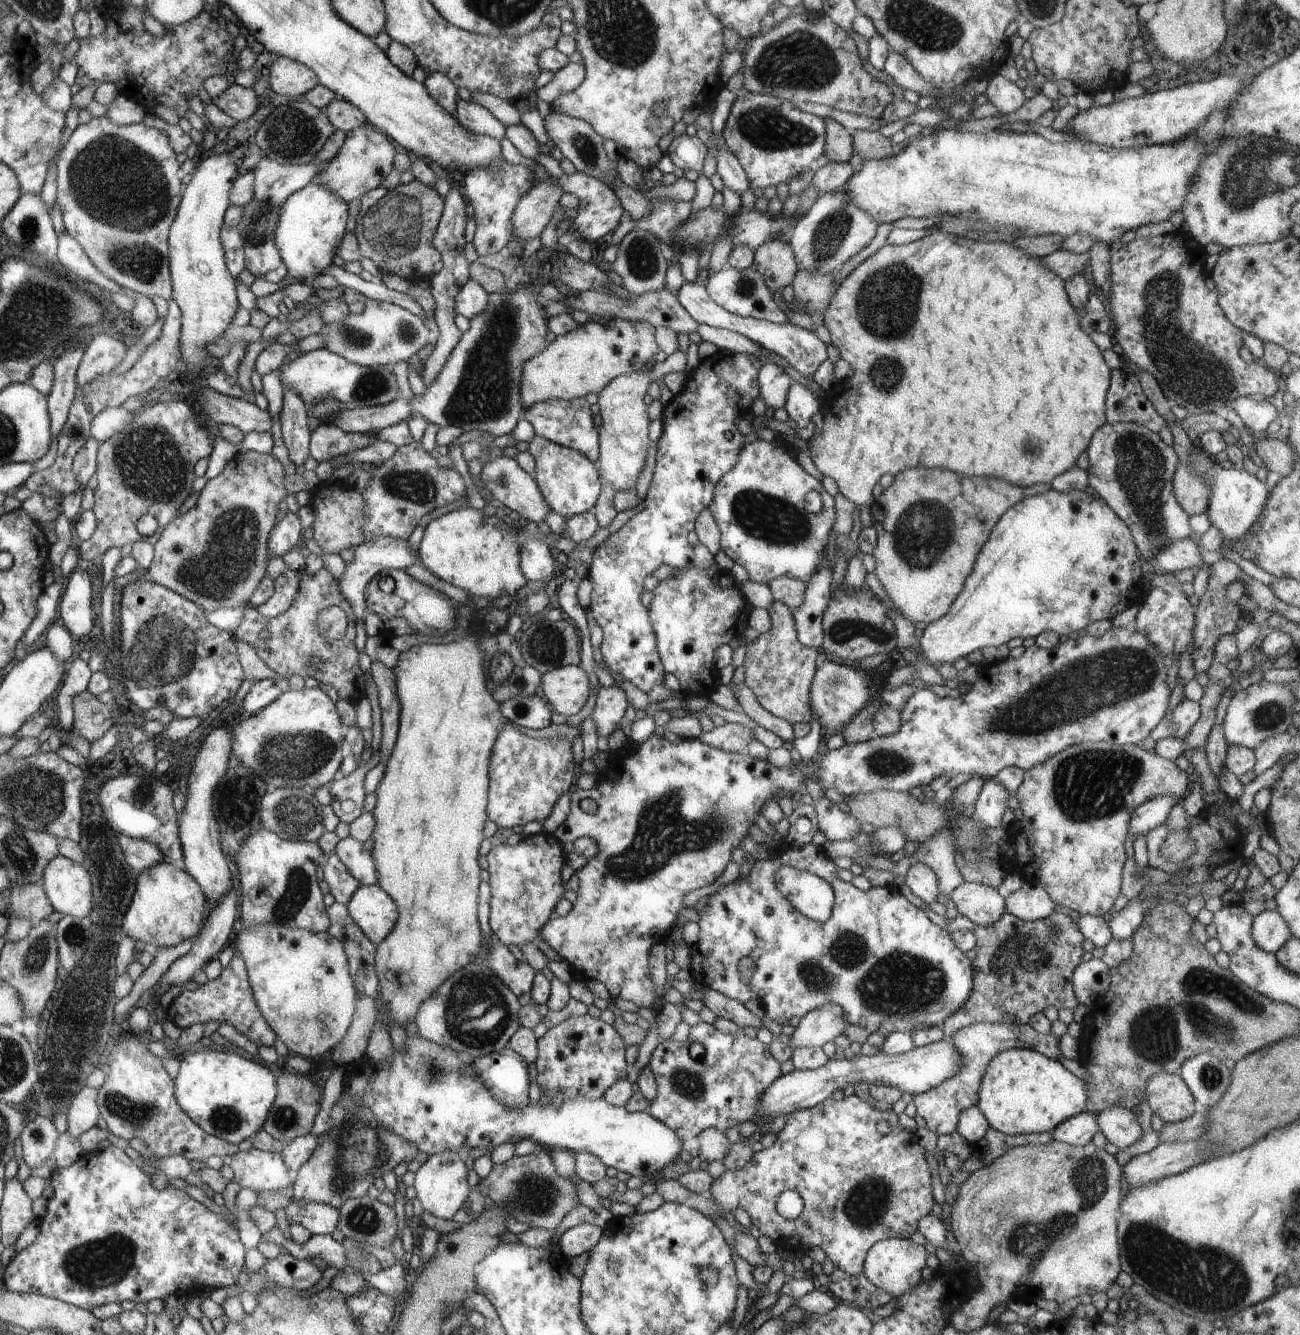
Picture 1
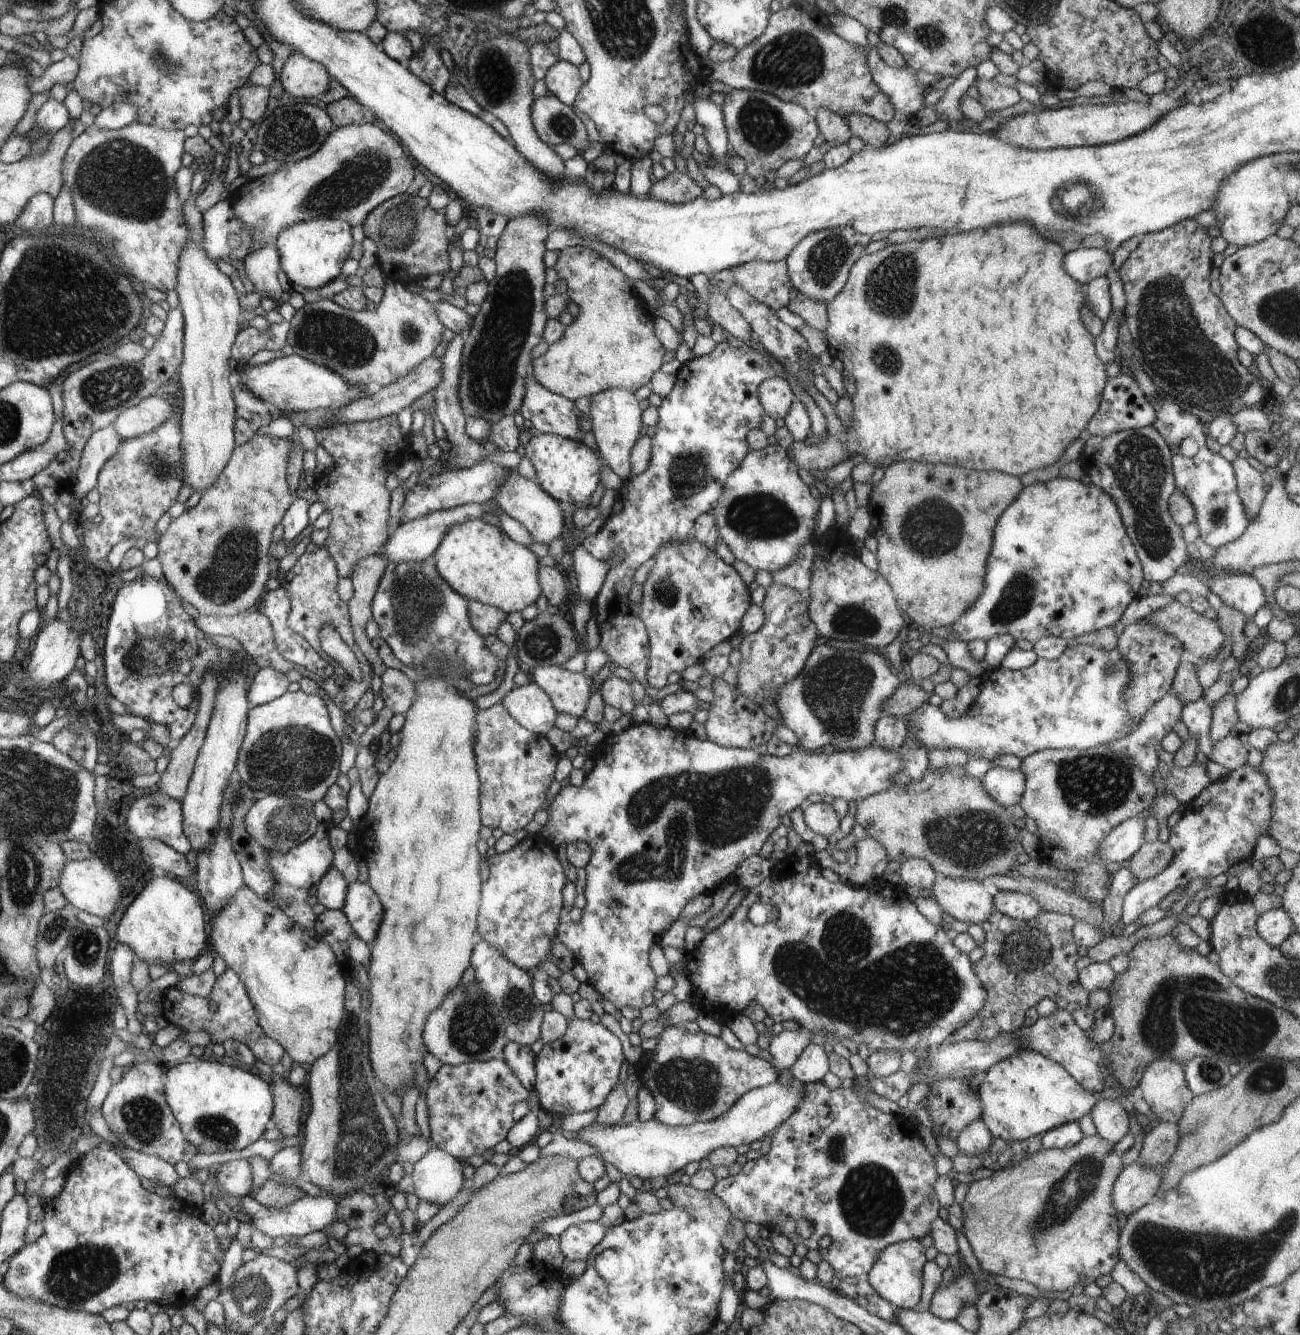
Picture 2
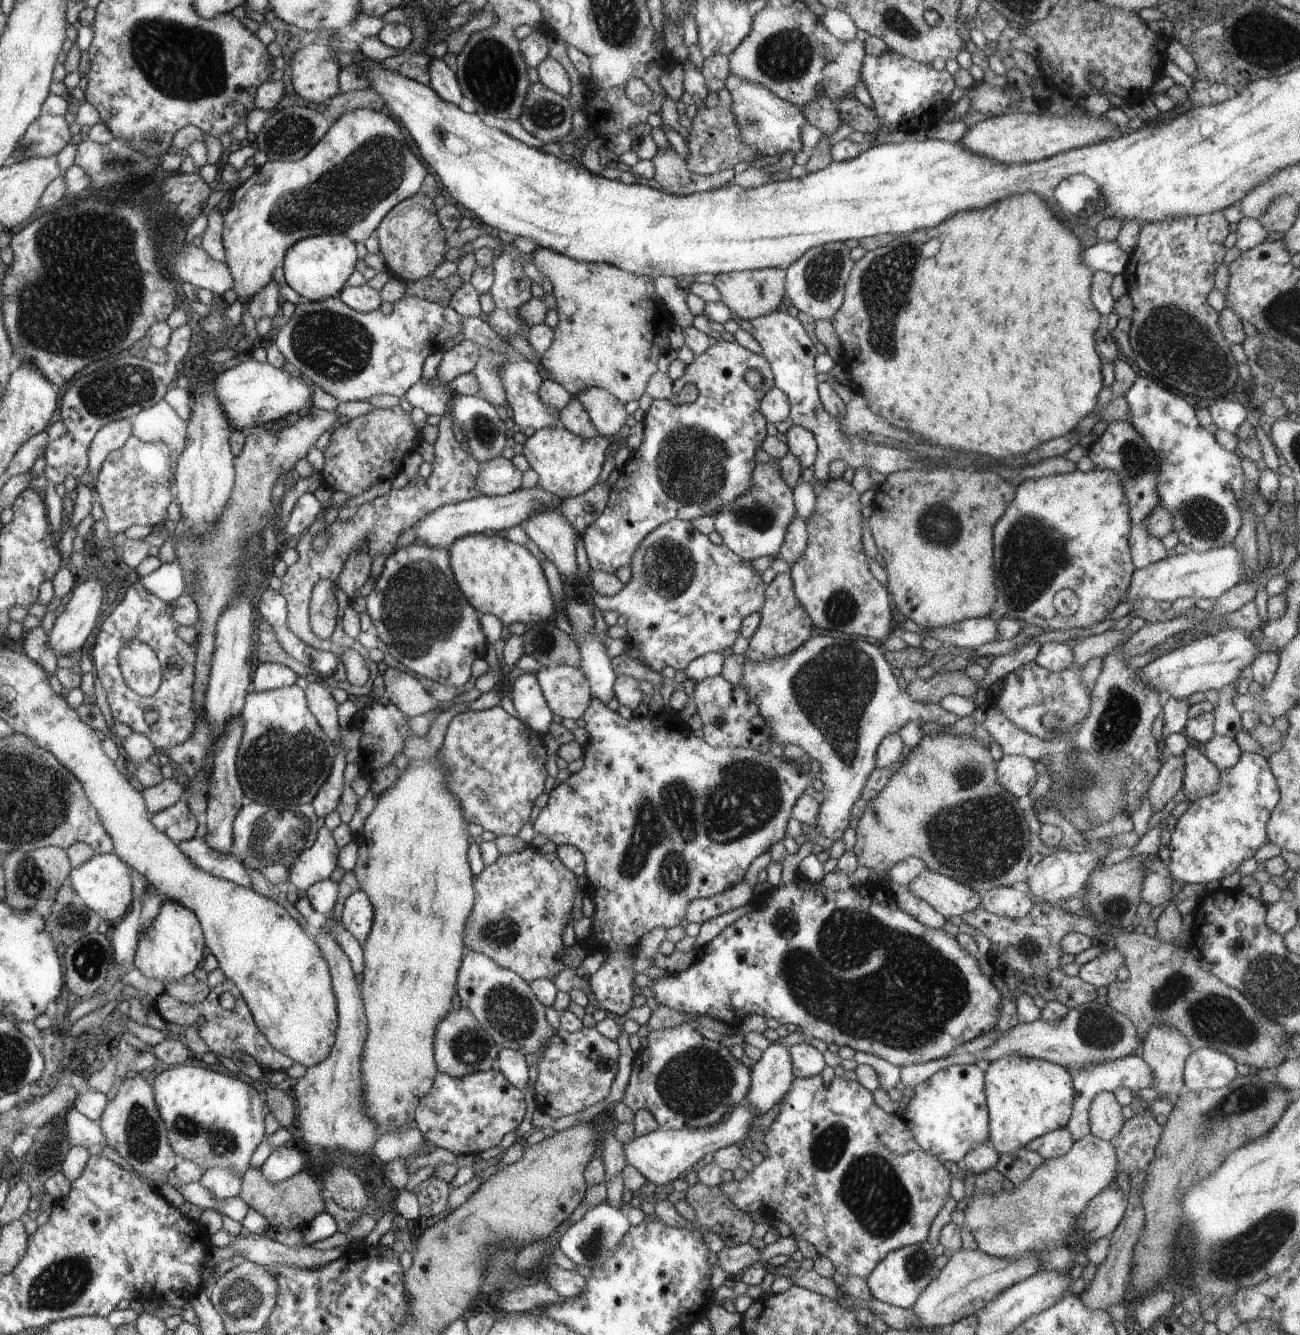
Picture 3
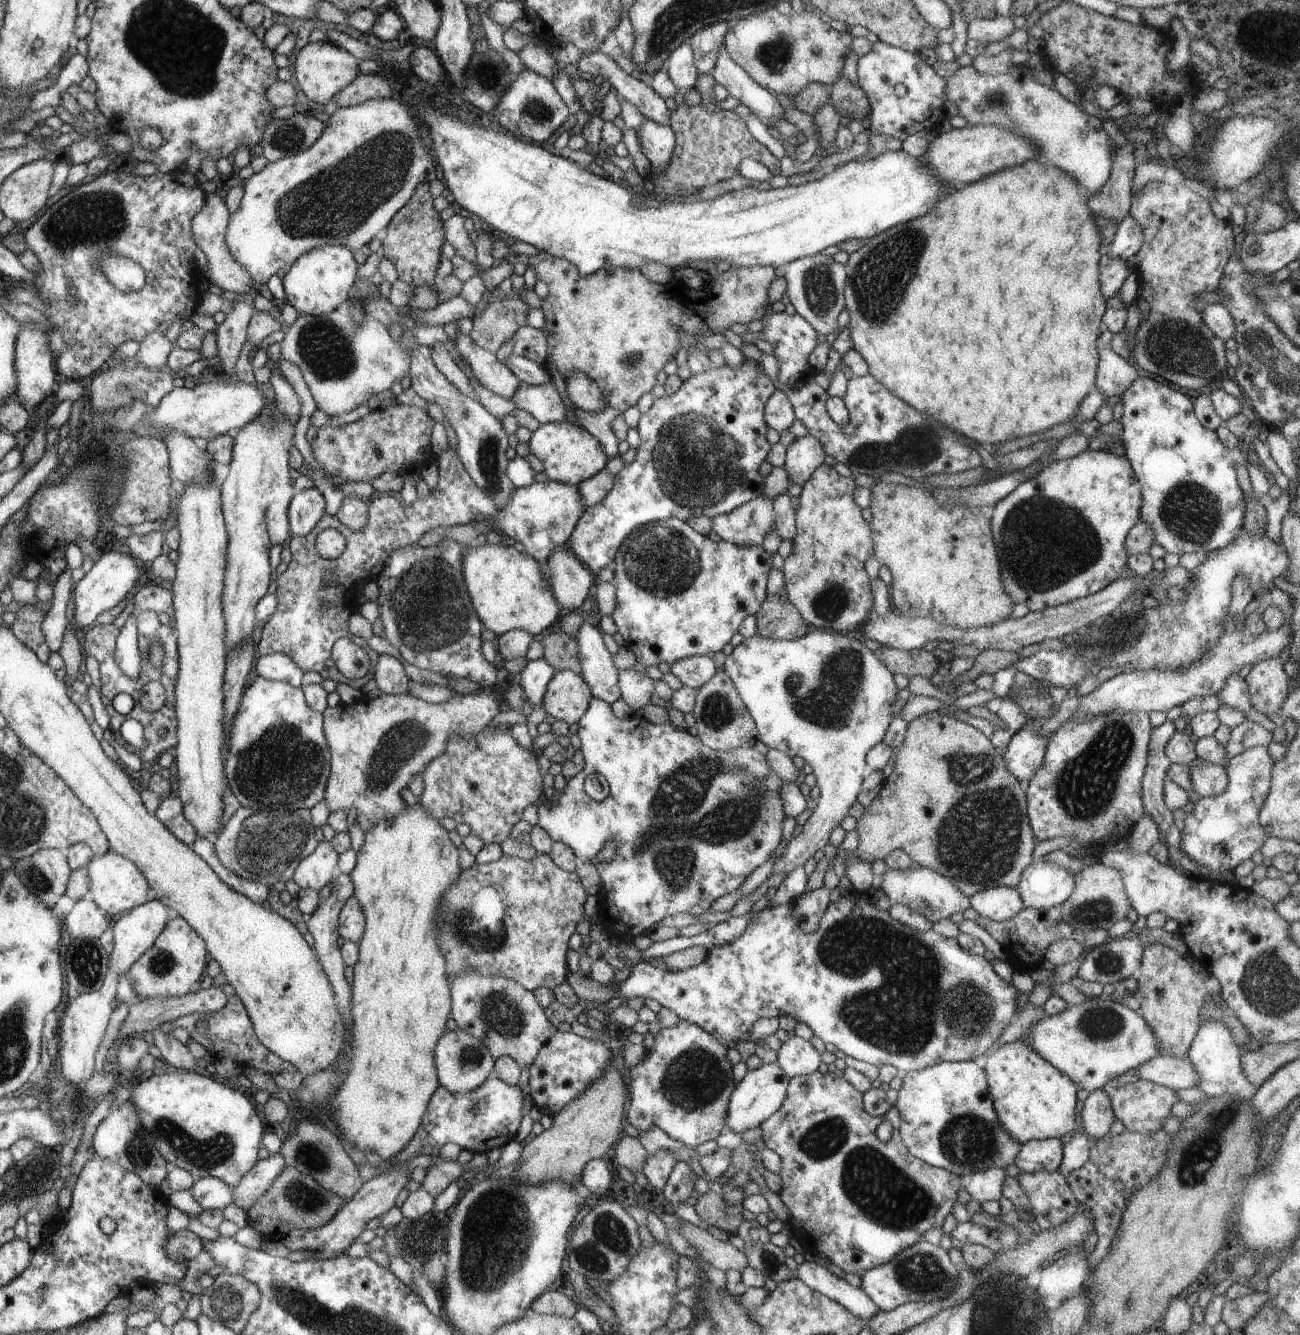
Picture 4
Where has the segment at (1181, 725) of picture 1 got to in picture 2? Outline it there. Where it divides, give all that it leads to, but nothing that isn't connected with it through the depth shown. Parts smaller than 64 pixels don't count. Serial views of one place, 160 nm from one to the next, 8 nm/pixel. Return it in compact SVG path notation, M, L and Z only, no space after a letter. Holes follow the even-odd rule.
M1202 698L1183 706L1180 720L1186 724L1189 734L1196 736L1201 757L1210 760L1213 742L1209 738L1213 712L1209 704Z

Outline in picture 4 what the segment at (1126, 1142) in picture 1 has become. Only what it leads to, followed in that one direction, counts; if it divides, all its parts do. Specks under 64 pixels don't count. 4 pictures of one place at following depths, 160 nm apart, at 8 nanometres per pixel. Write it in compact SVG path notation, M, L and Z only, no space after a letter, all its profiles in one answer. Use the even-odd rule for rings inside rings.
M1098 1089L1079 1103L1078 1119L1087 1136L1101 1139L1108 1135L1110 1126L1117 1118L1108 1095L1102 1089Z

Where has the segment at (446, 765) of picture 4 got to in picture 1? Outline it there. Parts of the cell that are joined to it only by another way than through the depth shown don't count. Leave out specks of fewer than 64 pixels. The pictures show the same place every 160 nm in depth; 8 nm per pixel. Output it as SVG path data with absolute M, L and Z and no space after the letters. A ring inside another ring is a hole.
M513 723L502 730L501 736L494 746L493 758L490 762L489 774L489 818L498 828L504 830L514 826L524 827L524 824L532 820L546 820L550 816L554 802L562 792L566 792L576 778L574 772L574 762L572 762L572 752L570 752L570 740L566 738L533 738L527 736L526 731L520 730Z

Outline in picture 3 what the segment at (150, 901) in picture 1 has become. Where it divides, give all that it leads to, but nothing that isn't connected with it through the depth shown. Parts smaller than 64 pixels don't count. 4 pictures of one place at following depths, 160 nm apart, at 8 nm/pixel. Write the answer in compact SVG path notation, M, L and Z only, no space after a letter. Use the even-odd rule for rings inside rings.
M166 899L158 916L148 928L144 928L133 958L133 965L144 976L160 980L164 985L180 983L184 976L192 974L198 968L200 960L204 958L204 939L204 931L197 916L181 904Z

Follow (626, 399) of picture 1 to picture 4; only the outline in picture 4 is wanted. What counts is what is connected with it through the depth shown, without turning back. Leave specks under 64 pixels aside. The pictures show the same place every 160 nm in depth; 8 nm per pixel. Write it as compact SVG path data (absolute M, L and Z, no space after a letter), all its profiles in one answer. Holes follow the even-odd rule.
M572 373L567 376L565 383L567 395L576 406L597 413L608 407L601 387L589 376Z

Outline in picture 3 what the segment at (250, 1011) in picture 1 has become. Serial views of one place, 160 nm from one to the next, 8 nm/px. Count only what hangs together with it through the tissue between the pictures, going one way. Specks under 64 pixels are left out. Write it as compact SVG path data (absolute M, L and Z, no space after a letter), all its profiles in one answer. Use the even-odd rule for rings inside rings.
M226 979L215 988L211 988L207 997L198 1003L181 1003L164 992L154 999L154 1008L161 1018L176 1030L186 1029L188 1026L196 1024L196 1022L202 1022L198 1028L198 1035L209 1046L209 1050L218 1057L232 1058L234 1052L242 1050L242 1052L250 1054L262 1070L270 1073L278 1072L278 1070L286 1071L287 1068L290 1068L294 1064L293 1059L276 1050L266 1040L264 1034L258 1030L245 997L241 994L235 982L230 979ZM223 992L230 992L234 996L236 1003L232 1010L224 1009L220 1005L219 998Z

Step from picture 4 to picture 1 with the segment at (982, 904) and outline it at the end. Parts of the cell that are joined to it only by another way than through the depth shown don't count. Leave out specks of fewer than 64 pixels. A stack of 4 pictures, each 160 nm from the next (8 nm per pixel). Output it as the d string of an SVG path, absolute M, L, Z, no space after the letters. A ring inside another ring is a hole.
M1026 882L1022 888L1010 894L1006 911L1022 921L1036 921L1055 911L1053 899L1039 886Z

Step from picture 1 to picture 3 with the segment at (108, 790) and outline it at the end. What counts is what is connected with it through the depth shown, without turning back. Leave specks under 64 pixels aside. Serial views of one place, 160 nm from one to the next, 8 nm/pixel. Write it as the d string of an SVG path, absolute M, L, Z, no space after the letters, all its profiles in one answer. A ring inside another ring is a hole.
M182 794L175 805L152 815L154 826L165 832L175 843L194 838L198 820L190 810L186 794Z

